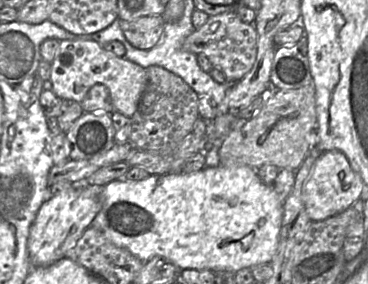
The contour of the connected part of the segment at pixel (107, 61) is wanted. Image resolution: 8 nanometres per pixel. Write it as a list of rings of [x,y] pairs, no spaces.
[[[92,39],[60,41],[50,67],[52,91],[59,99],[81,103],[92,86],[102,84],[109,91],[114,111],[129,118],[136,112],[147,84],[145,68],[107,52]]]

